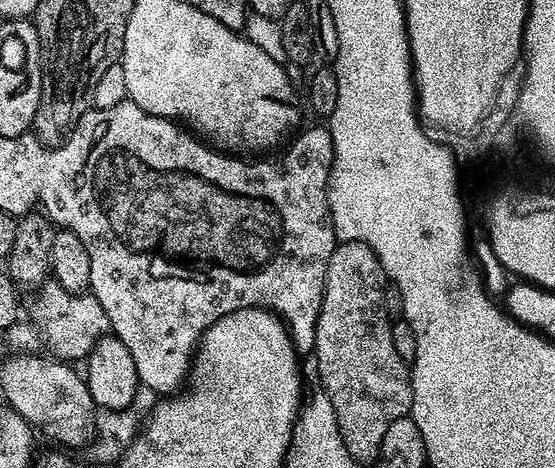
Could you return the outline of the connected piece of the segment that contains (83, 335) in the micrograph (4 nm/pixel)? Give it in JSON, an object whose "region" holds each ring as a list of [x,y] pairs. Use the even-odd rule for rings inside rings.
{"region":[[[47,281],[37,288],[34,300],[30,303],[30,315],[41,338],[50,346],[49,354],[59,361],[85,360],[96,341],[110,331],[110,322],[96,297],[92,293],[73,295],[59,283]]]}

